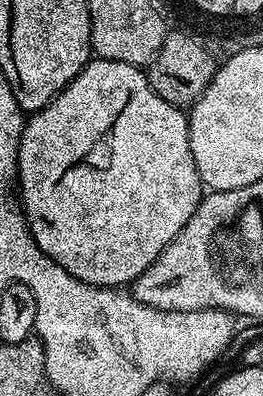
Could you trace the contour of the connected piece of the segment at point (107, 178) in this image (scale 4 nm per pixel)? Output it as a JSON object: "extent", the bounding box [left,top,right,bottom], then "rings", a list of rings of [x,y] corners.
{"extent":[17,57,205,288],"rings":[[[92,57],[91,61],[81,68],[75,79],[67,85],[56,98],[45,108],[34,111],[24,121],[19,145],[19,176],[17,179],[17,198],[21,203],[23,217],[27,219],[27,228],[30,230],[35,243],[65,272],[77,276],[90,286],[110,286],[123,288],[135,281],[161,252],[165,252],[172,240],[189,224],[189,216],[197,212],[197,204],[201,204],[205,187],[201,176],[197,172],[197,164],[193,164],[193,152],[189,148],[189,128],[187,127],[187,114],[173,104],[166,103],[161,96],[157,96],[150,87],[146,73],[133,63],[119,63],[117,60],[105,60]]]}

